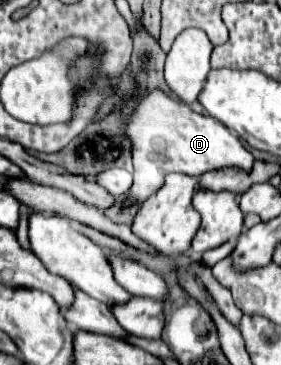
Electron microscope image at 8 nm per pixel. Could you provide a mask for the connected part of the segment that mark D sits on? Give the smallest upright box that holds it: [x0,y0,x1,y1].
[93,66,255,202]

